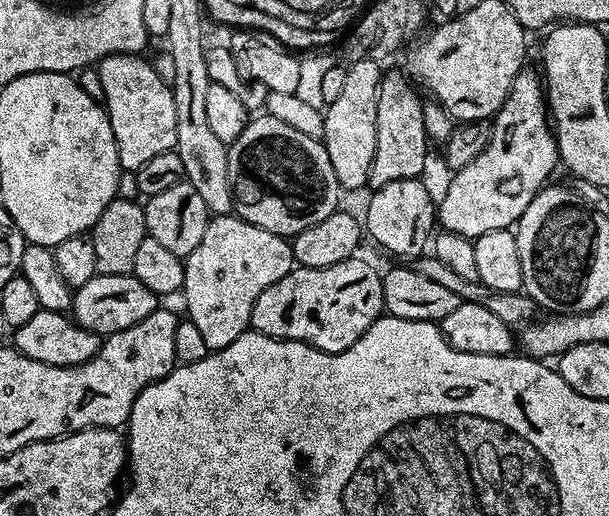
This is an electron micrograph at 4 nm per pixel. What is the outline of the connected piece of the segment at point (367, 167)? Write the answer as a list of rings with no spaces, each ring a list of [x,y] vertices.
[[[354,59],[352,62],[345,67],[345,72],[347,73],[347,77],[345,78],[343,89],[339,93],[339,97],[335,97],[335,101],[331,104],[328,104],[324,108],[323,114],[325,116],[325,124],[323,125],[323,133],[325,134],[325,138],[323,140],[323,146],[325,152],[327,153],[327,157],[329,158],[327,167],[331,172],[333,170],[332,178],[336,180],[338,184],[342,183],[345,187],[361,187],[366,186],[369,183],[369,173],[373,169],[373,158],[375,157],[375,141],[377,140],[377,88],[381,85],[381,80],[383,78],[383,70],[381,71],[382,64],[378,62],[376,59]]]

